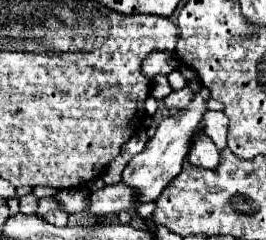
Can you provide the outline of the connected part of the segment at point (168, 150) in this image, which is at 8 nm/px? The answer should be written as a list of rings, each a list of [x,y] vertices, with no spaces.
[[[203,88],[193,102],[189,102],[189,106],[185,106],[183,110],[179,110],[175,116],[169,116],[167,120],[163,120],[153,138],[147,142],[145,150],[141,154],[137,154],[123,170],[123,182],[129,184],[129,188],[137,194],[137,204],[145,204],[145,202],[155,202],[155,198],[163,192],[165,184],[169,184],[171,178],[175,178],[181,172],[181,164],[185,160],[185,154],[189,152],[189,144],[191,138],[197,130],[203,128],[201,116],[207,110],[205,108],[205,100],[209,98],[209,90]]]

